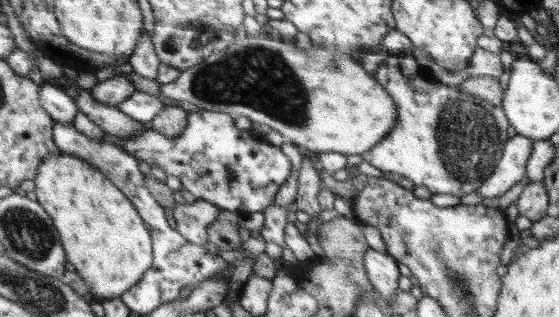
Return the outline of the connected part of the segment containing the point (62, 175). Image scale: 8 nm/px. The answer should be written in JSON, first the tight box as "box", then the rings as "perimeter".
{"box":[34,153,154,301],"perimeter":[[[60,153],[44,160],[36,171],[34,182],[38,202],[52,219],[56,219],[55,227],[60,227],[59,235],[64,235],[64,251],[68,251],[67,261],[74,265],[78,275],[87,284],[89,297],[94,301],[121,297],[144,278],[154,262],[152,235],[146,229],[145,221],[142,221],[135,204],[100,169],[70,154]]]}

